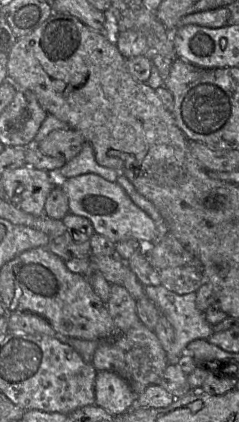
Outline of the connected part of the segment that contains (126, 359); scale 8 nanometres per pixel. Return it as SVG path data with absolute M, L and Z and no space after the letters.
M140 323L138 326L126 331L117 331L112 337L99 341L91 364L97 371L108 371L119 375L138 395L147 387L159 383L168 361L154 332Z

